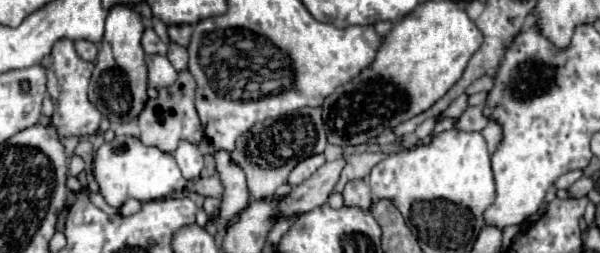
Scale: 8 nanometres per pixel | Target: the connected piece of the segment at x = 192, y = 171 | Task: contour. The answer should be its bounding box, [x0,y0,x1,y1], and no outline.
[174,140,204,178]

